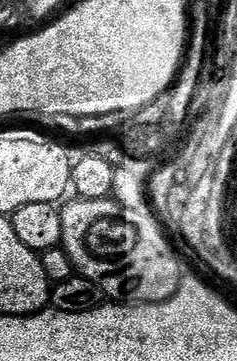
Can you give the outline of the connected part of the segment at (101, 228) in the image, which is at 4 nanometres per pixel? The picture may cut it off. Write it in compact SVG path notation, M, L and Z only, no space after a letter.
M114 198L107 200L81 200L73 199L73 204L65 203L63 205L60 217L62 218L62 238L60 239L64 252L70 258L75 275L83 280L89 280L96 287L97 293L101 297L118 304L160 304L164 300L169 300L173 294L180 289L182 275L180 276L180 260L176 257L176 252L172 249L172 244L167 240L165 229L161 221L148 208L127 208L119 204Z

